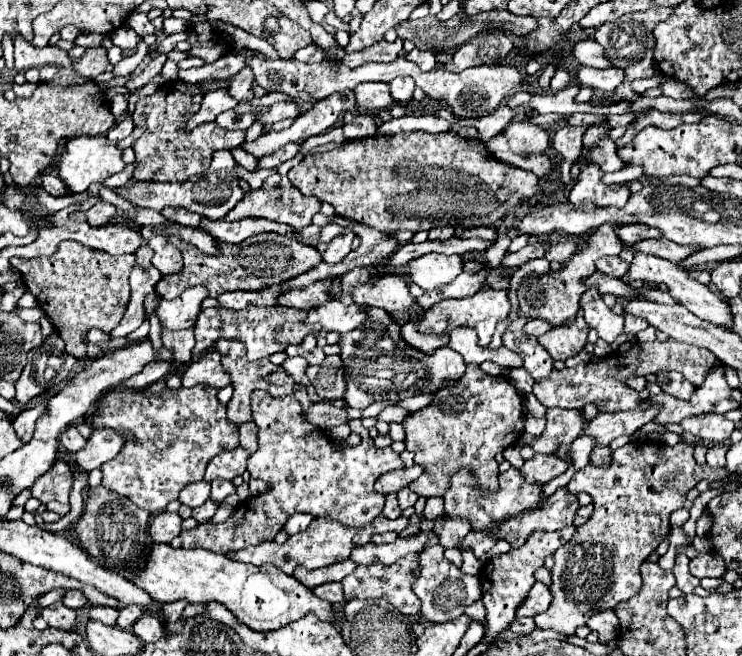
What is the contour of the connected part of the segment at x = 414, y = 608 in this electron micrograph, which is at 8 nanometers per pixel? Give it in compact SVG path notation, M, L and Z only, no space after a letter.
M408 553L406 557L398 559L394 565L370 565L370 567L356 567L354 573L342 579L344 597L348 599L370 599L370 597L384 597L388 603L392 603L402 615L418 615L420 613L420 601L412 593L414 577L420 573L420 555Z

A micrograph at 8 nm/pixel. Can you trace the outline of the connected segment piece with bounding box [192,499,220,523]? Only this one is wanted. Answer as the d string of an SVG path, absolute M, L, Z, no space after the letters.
M210 499L210 501L206 501L204 505L200 505L198 509L194 509L194 511L192 511L192 517L194 517L198 523L204 523L204 521L208 521L208 519L214 517L214 513L218 511L218 507L220 507L220 505Z

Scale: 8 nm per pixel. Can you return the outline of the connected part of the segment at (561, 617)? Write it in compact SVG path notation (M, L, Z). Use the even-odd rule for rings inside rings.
M662 441L628 443L612 453L610 469L598 469L594 465L586 465L584 469L580 469L572 477L566 489L590 493L594 499L594 513L584 525L576 529L574 537L554 553L554 569L552 569L552 585L550 585L554 599L548 611L534 615L536 627L572 635L576 627L586 625L586 621L594 613L602 609L612 609L618 603L628 601L634 593L638 593L642 585L640 565L666 539L666 529L670 529L670 513L684 505L686 493L698 481L704 479L718 481L724 478L726 478L725 467L713 468L706 463L698 465L694 461L694 447L684 441L680 441L674 447Z

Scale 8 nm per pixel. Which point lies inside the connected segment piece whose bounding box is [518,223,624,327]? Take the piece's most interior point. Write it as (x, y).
(554, 297)

